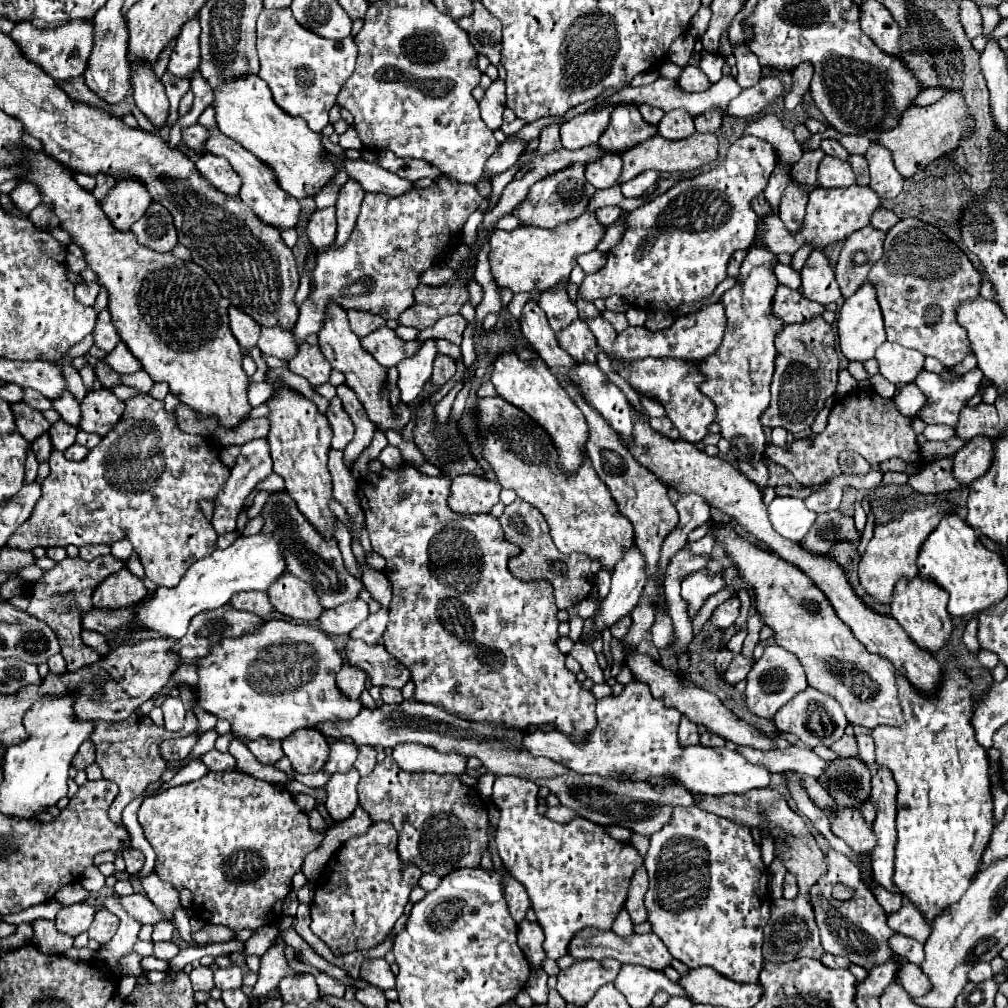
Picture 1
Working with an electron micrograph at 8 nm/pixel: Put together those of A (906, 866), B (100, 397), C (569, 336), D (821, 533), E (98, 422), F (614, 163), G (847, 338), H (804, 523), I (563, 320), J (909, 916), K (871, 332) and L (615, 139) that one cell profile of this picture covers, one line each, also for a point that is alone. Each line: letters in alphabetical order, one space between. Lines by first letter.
A
B E
C
D
F
G K
H
I
J
L

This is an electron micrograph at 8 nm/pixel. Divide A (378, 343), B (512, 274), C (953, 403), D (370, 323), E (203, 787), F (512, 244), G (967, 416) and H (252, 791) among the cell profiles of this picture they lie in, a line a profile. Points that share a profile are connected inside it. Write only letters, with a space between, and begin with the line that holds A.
A
B F
C
D
E H
G

